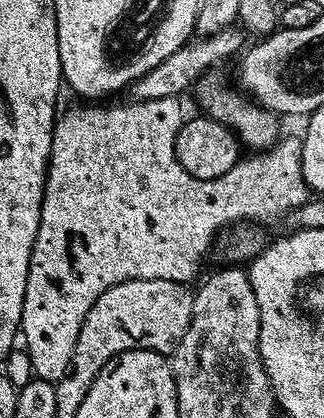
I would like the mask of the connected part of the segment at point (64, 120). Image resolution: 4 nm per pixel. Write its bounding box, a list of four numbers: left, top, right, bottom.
[21,97,307,382]

